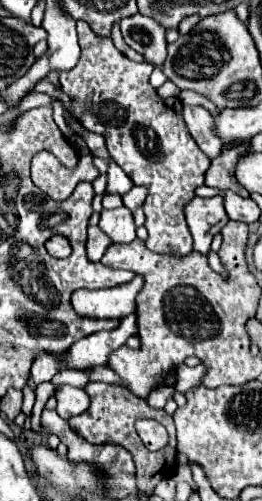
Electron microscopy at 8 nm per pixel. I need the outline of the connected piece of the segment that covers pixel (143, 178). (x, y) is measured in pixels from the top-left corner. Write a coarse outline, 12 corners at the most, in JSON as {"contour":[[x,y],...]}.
{"contour":[[77,23],[59,77],[87,131],[145,185],[155,253],[185,257],[183,207],[209,157],[181,109],[111,39]]}

